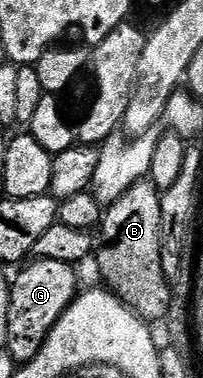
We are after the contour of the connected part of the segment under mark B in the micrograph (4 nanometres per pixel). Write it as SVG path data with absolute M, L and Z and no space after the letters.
M146 178L135 182L115 203L108 205L101 217L99 247L95 252L97 268L101 271L102 278L105 279L104 287L146 322L164 321L175 293L170 280L164 274L161 257L161 194L162 192L155 187L153 181Z

